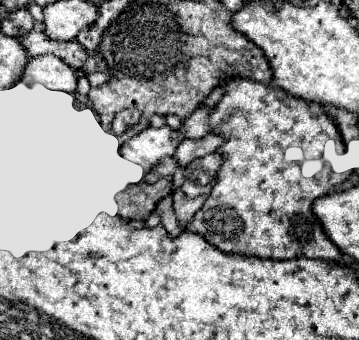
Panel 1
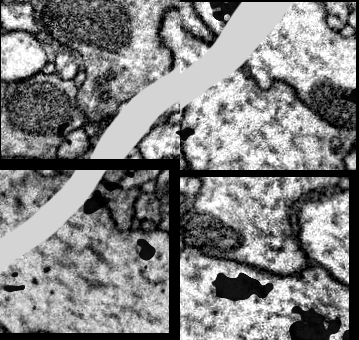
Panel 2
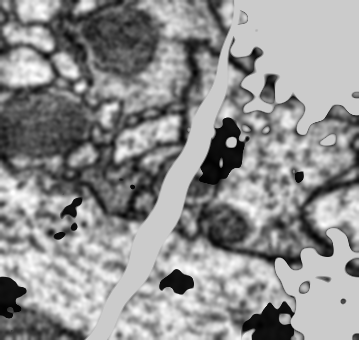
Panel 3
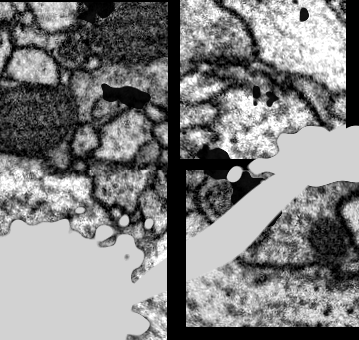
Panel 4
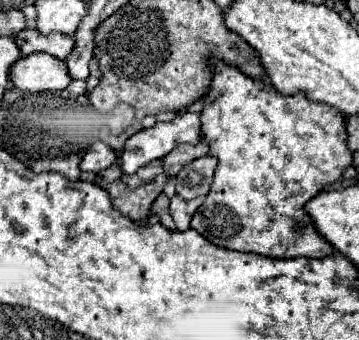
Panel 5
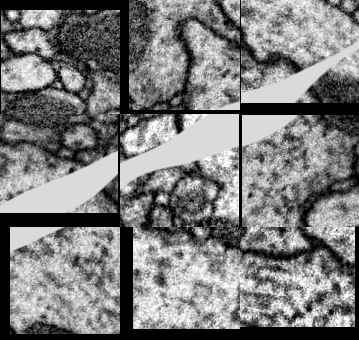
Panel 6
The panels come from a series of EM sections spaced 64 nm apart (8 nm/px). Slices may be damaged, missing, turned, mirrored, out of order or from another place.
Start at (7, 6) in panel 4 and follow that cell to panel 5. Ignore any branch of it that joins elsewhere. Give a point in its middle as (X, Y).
(8, 23)

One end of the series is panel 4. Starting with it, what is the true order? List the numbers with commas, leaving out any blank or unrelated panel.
4, 1, 5, 3, 6, 2

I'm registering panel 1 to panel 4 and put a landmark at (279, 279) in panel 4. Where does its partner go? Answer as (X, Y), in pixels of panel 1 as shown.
(259, 274)

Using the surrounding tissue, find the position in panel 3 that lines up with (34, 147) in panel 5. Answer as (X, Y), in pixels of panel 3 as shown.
(28, 145)

